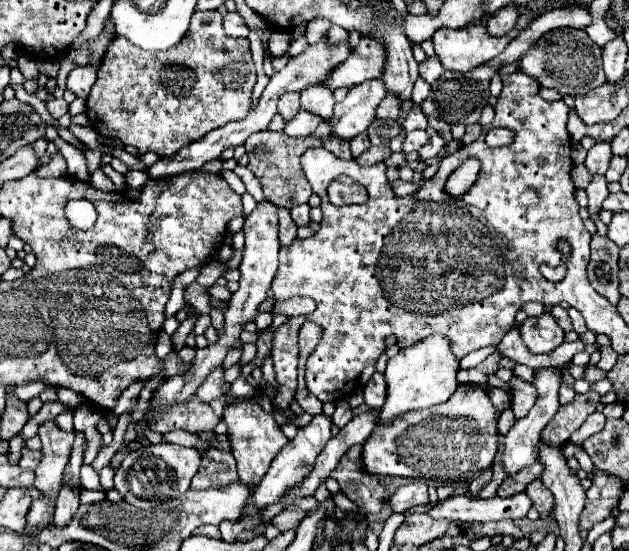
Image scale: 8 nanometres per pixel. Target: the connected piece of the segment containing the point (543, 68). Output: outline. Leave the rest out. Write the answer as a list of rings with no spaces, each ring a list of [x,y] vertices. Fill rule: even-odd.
[[[575,28],[553,30],[537,40],[521,58],[521,72],[535,78],[543,88],[555,88],[569,96],[587,94],[607,80],[601,64],[601,48],[587,36],[585,30]]]

